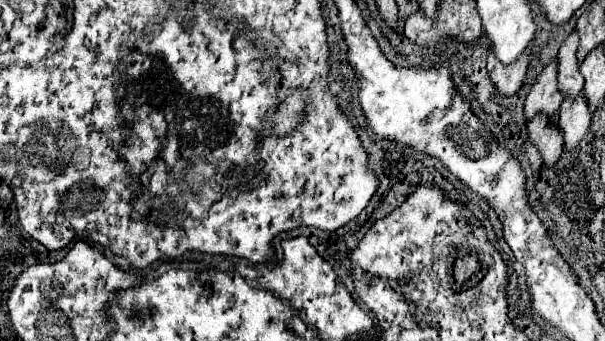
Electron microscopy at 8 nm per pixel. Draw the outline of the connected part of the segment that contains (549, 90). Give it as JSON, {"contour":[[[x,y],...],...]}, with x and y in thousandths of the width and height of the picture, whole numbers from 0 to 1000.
{"contour":[[[912,176],[899,205],[896,217],[889,223],[886,246],[879,252],[876,276],[869,282],[869,299],[866,299],[866,346],[876,358],[883,340],[889,334],[899,334],[902,346],[912,346],[922,317],[926,317],[926,299],[932,293],[929,276],[922,270],[922,240],[919,240],[919,176]]]}

